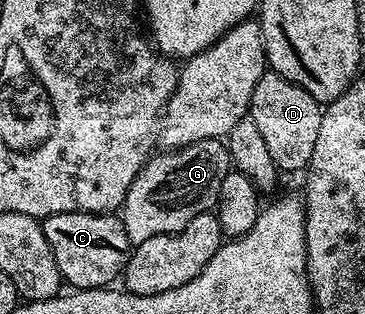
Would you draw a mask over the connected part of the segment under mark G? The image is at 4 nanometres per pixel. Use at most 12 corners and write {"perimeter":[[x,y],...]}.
{"perimeter":[[220,139],[159,152],[121,207],[132,244],[216,209]]}

